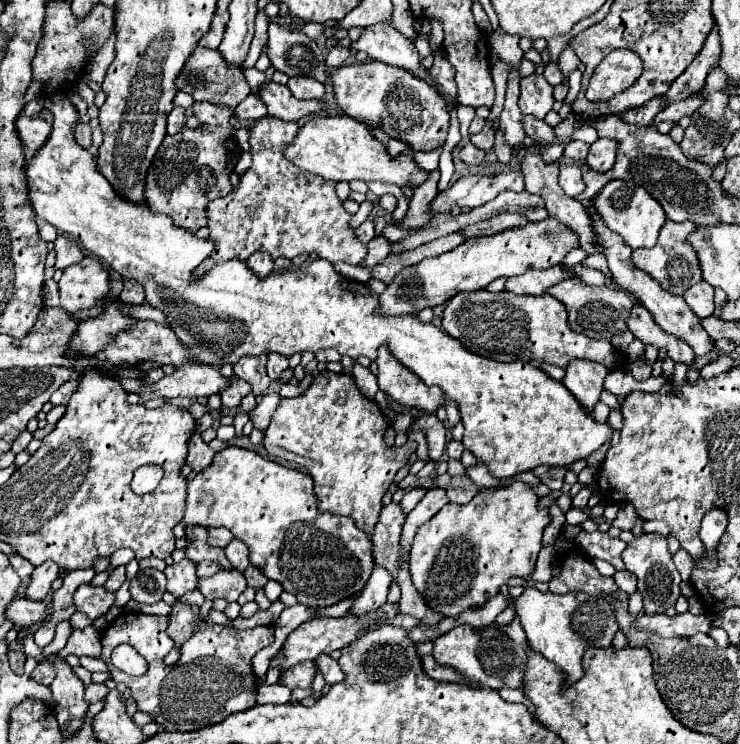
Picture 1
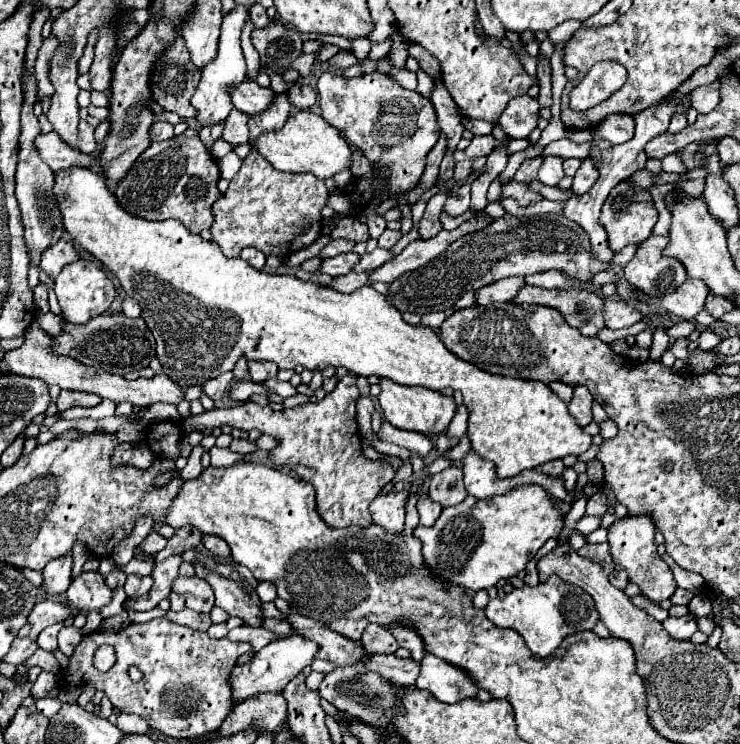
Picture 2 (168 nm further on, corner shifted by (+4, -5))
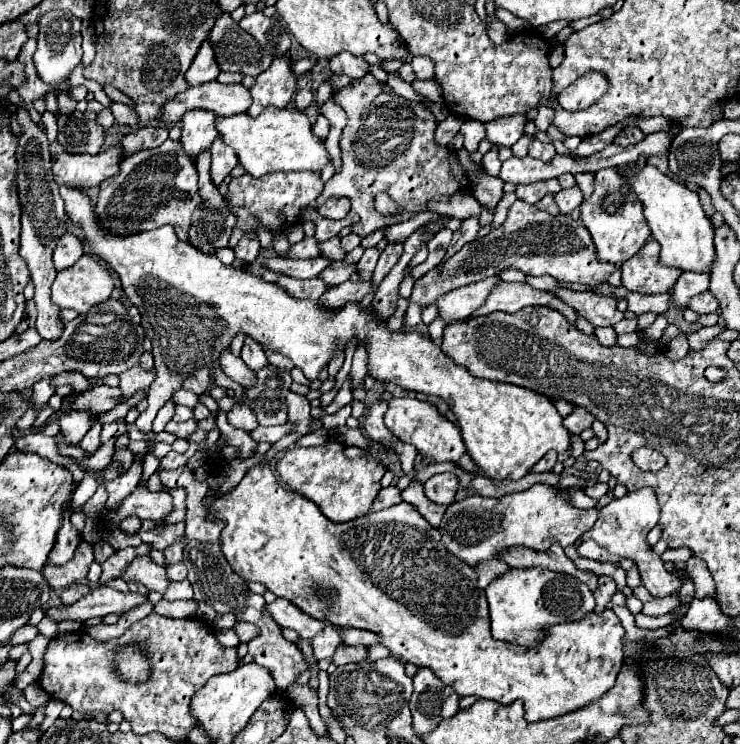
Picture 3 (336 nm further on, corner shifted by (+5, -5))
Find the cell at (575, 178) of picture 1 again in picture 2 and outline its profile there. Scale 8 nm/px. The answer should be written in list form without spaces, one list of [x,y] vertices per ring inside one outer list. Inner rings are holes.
[[[543,155],[543,163],[539,167],[539,175],[537,179],[545,185],[557,185],[563,179],[563,159],[557,159],[555,155]]]

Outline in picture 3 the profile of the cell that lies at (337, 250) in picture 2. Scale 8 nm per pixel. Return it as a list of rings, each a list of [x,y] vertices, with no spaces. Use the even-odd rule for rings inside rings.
[[[304,237],[300,243],[292,245],[290,253],[288,253],[288,257],[292,257],[292,259],[312,259],[318,255],[320,255],[320,249],[318,249],[318,241],[314,237]]]

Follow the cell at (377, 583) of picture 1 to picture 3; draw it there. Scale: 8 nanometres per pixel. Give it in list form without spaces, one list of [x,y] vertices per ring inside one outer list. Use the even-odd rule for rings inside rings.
[[[326,623],[324,631],[312,639],[316,659],[330,659],[330,657],[334,655],[334,651],[344,643],[340,631],[342,631],[342,629],[340,629],[338,625]]]

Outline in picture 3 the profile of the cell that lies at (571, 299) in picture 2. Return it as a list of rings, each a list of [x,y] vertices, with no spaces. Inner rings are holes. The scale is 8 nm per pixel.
[[[504,281],[494,287],[492,295],[486,299],[486,303],[480,307],[480,311],[476,311],[474,315],[488,315],[494,311],[514,313],[514,311],[528,307],[528,305],[552,307],[552,309],[560,311],[572,325],[576,325],[576,321],[578,321],[576,309],[570,307],[560,297],[552,295],[550,291],[540,291],[540,289],[534,289],[526,283],[504,283]]]

